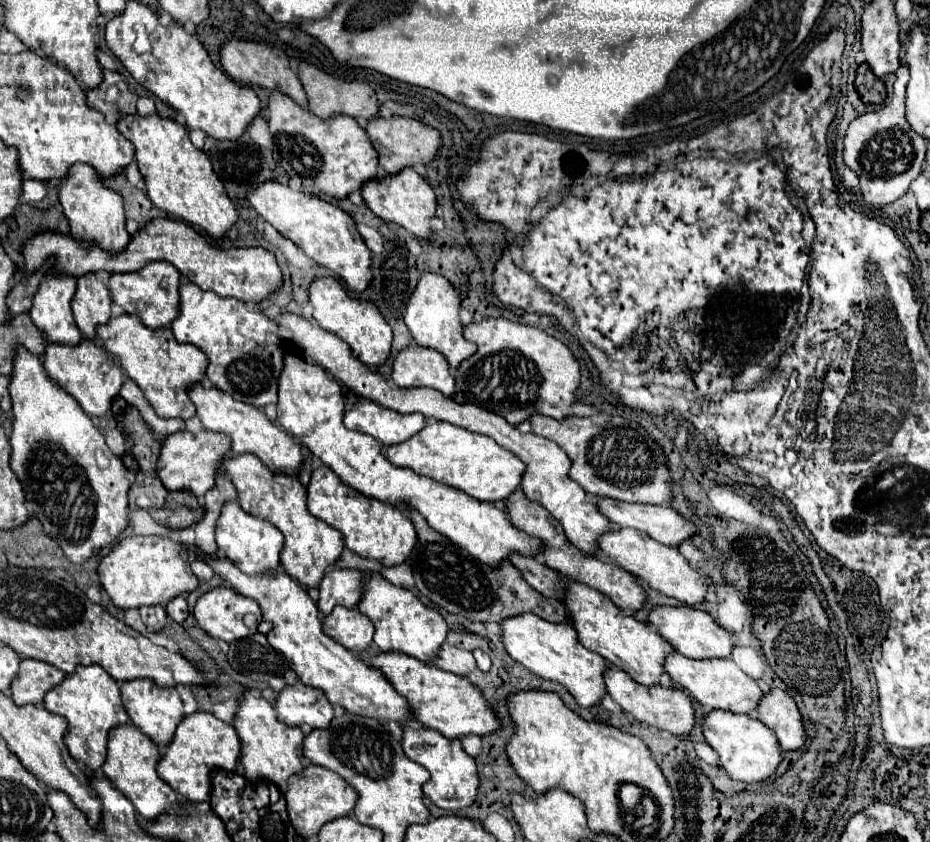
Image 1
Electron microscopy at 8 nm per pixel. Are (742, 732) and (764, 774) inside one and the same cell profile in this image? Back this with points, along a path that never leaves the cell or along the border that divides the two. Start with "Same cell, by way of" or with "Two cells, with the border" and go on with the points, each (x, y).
Same cell, by way of (752, 754)

